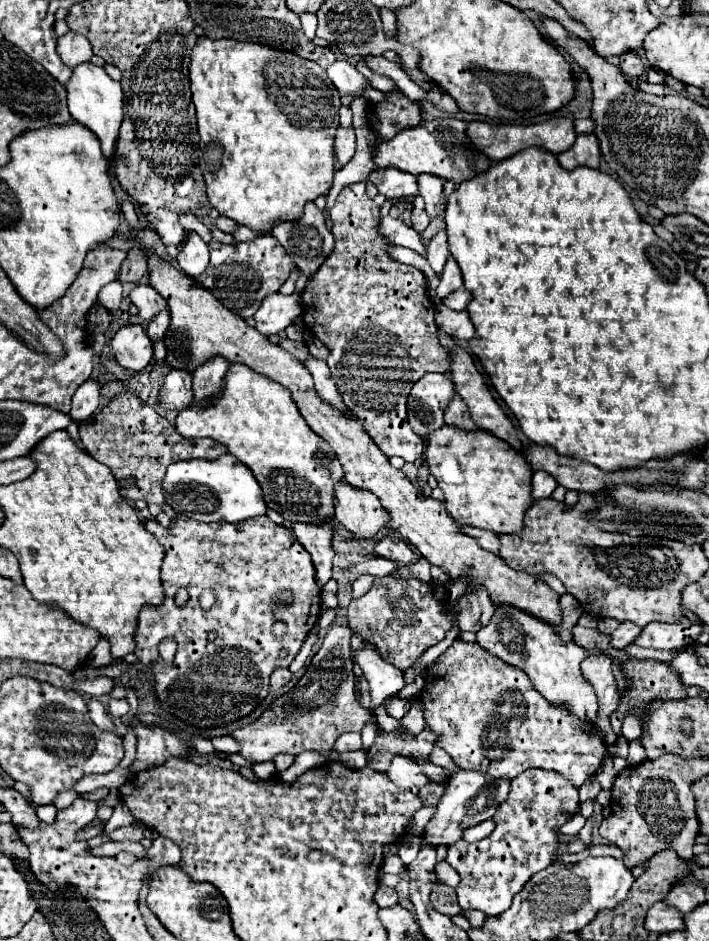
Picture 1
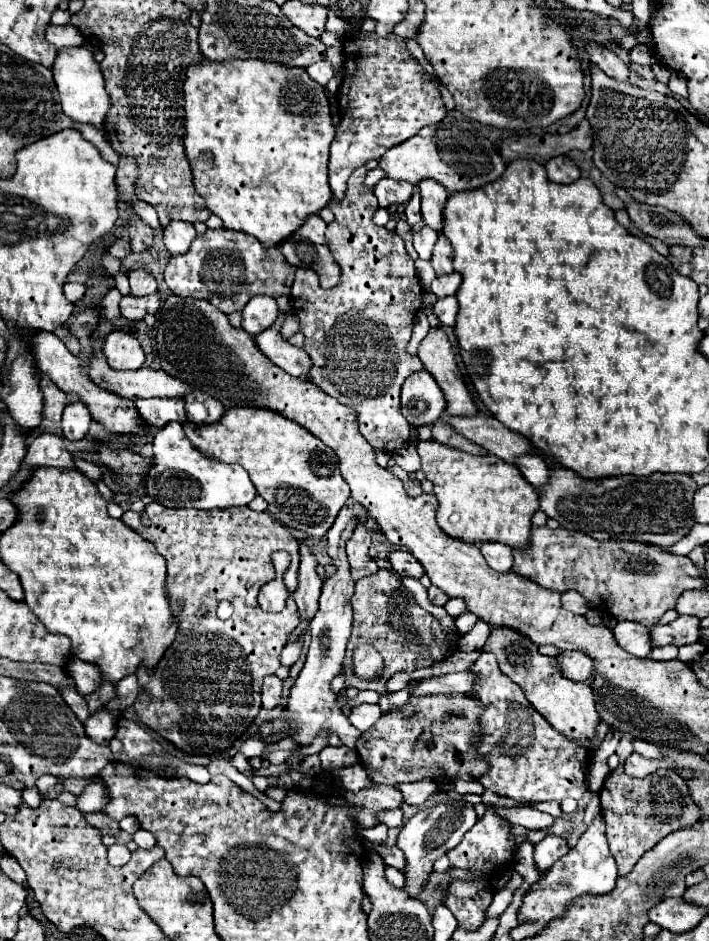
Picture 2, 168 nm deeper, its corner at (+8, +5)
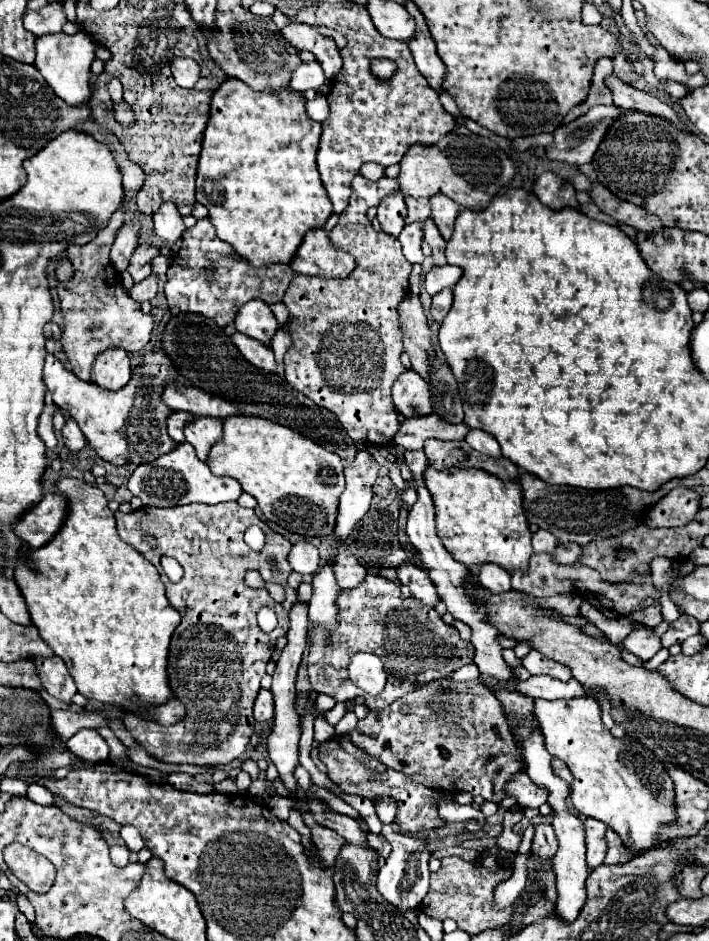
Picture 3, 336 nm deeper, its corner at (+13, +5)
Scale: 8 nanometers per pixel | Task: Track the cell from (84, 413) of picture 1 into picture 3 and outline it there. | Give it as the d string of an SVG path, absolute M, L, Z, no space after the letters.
M70 418L66 420L66 426L62 428L62 438L64 438L64 446L70 450L70 452L80 452L84 446L86 446L86 440L78 428L78 424Z

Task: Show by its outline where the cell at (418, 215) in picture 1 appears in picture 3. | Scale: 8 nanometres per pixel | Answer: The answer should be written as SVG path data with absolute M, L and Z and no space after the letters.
M406 196L406 208L408 208L408 216L406 216L406 224L412 222L424 222L426 218L430 218L430 202L426 198L412 198Z

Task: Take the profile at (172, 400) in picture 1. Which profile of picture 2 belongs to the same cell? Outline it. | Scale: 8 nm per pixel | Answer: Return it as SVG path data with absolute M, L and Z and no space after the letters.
M133 398L141 418L155 426L161 428L167 422L179 422L185 424L185 400L183 398Z

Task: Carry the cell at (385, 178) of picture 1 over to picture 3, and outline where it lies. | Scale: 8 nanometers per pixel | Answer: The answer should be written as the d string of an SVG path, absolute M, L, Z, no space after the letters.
M394 194L394 196L386 196L380 206L378 206L378 216L380 226L386 234L390 236L398 236L404 228L404 218L406 218L406 204L404 204L404 194Z

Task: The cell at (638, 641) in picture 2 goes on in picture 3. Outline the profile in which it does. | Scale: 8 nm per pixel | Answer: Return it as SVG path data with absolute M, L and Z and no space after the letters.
M642 628L642 630L634 630L622 642L622 648L626 648L628 652L632 652L634 656L638 656L640 660L646 662L646 660L650 660L662 648L662 642L660 642L660 636L654 634L654 630Z

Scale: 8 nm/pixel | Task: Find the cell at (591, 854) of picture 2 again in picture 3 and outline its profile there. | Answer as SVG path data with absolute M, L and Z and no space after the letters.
M586 818L584 822L586 826L586 848L588 848L588 868L594 870L596 866L600 866L606 858L606 830L608 826L600 820L594 818Z

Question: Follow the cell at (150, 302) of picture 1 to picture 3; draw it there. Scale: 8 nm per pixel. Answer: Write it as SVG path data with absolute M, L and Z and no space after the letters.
M140 242L130 258L128 272L132 274L134 282L140 282L152 274L152 260L160 254L160 250L152 242Z

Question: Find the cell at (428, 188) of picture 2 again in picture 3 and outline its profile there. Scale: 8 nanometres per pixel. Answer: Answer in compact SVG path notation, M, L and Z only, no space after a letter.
M436 194L436 198L430 198L430 206L432 206L432 218L440 234L448 240L454 232L454 222L460 214L460 206L450 202L450 198L446 198L444 194Z

